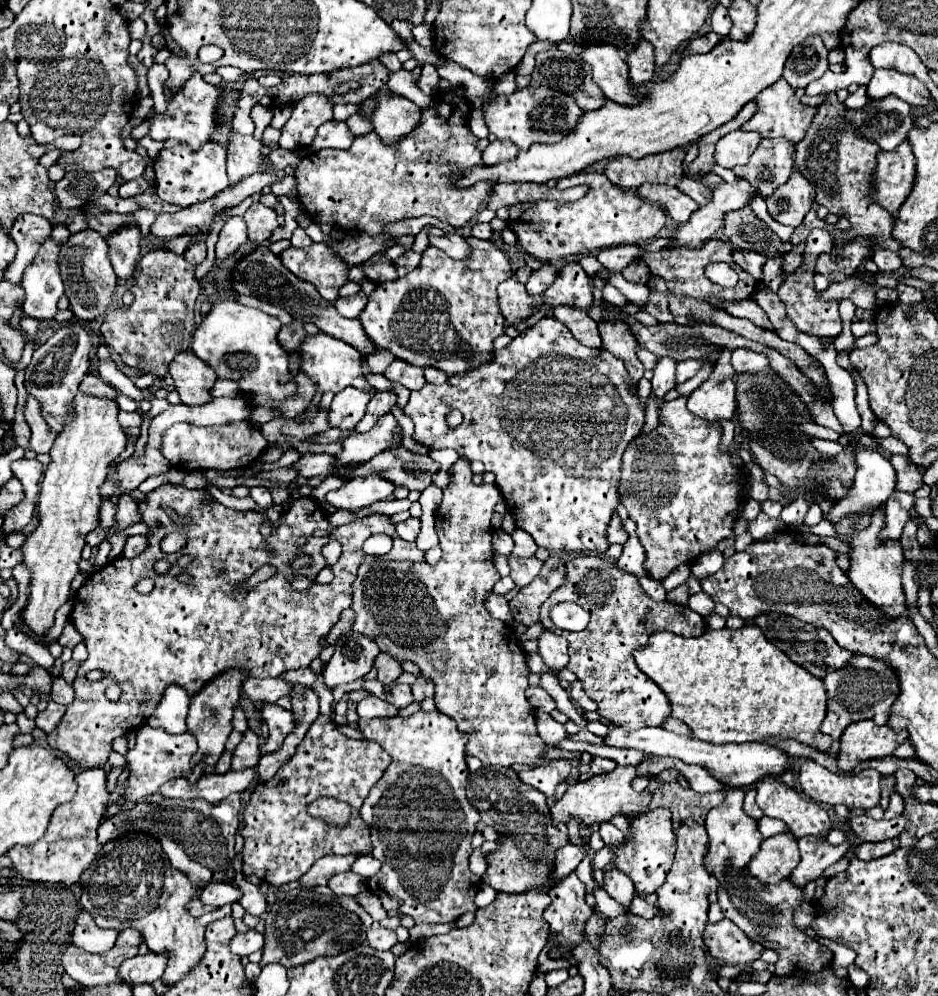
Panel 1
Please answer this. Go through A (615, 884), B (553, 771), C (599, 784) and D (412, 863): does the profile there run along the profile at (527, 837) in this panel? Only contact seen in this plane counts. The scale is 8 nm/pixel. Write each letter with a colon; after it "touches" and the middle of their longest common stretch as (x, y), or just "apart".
A: apart
B: touches (532, 787)
C: touches (551, 817)
D: touches (469, 800)

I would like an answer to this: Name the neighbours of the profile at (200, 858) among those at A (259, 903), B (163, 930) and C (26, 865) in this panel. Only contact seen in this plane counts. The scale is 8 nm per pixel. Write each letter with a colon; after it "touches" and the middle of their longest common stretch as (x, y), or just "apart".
A: touches (233, 868)
B: touches (163, 851)
C: touches (96, 833)

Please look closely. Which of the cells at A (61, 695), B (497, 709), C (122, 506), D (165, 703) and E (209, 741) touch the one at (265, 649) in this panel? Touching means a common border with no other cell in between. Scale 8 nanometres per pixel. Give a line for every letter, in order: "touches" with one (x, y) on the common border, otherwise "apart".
A: touches (73, 697)
B: touches (353, 581)
C: touches (138, 510)
D: touches (163, 692)
E: touches (219, 674)

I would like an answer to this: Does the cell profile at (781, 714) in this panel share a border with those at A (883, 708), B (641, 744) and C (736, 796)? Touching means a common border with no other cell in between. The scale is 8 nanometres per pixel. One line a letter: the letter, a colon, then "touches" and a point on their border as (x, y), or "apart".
A: touches (826, 712)
B: touches (726, 744)
C: apart

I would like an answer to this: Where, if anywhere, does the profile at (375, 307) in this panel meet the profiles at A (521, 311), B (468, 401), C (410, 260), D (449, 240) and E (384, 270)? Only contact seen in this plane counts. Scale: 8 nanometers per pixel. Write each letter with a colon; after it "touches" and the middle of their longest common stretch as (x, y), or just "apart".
A: touches (498, 299)
B: touches (475, 366)
C: touches (412, 269)
D: touches (450, 255)
E: touches (387, 280)

